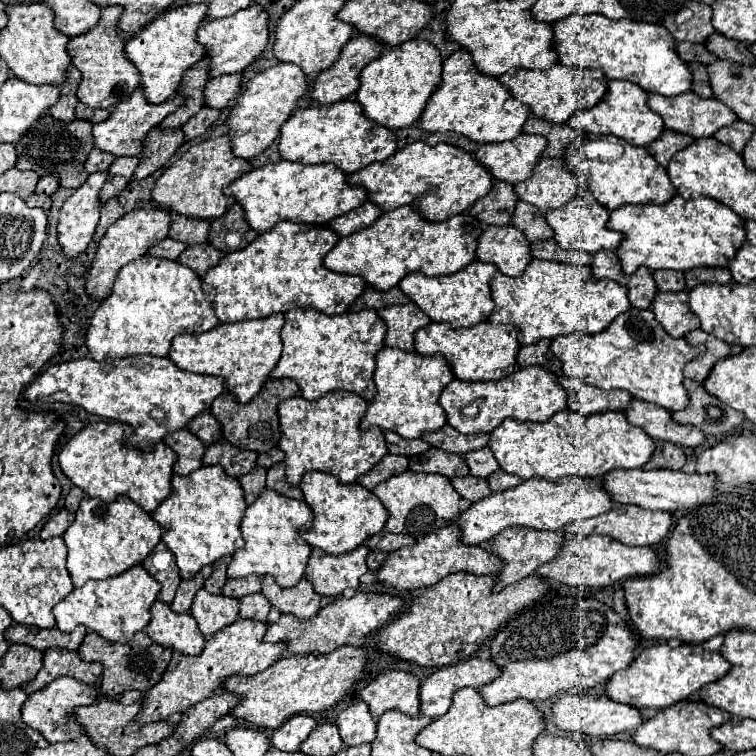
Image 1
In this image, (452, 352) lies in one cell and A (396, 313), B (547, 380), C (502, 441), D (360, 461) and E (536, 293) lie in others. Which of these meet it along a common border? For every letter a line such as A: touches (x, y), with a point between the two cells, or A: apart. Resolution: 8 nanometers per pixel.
A: touches (416, 332)
B: touches (486, 380)
C: apart
D: apart
E: touches (508, 325)

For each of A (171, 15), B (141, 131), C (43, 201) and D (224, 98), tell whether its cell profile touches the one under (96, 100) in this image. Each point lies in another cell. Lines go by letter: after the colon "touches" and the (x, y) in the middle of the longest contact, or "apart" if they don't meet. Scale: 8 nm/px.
A: touches (132, 63)
B: touches (126, 98)
C: apart
D: apart

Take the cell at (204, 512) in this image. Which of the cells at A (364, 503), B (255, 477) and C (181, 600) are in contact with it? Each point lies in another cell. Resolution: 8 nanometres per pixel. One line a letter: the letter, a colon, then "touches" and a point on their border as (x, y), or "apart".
A: apart
B: touches (243, 491)
C: touches (197, 573)

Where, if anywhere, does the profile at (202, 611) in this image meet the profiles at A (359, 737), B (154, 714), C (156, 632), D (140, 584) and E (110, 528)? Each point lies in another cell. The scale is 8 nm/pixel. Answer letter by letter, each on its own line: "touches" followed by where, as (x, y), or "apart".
A: apart
B: touches (222, 628)
C: touches (198, 625)
D: apart
E: apart

